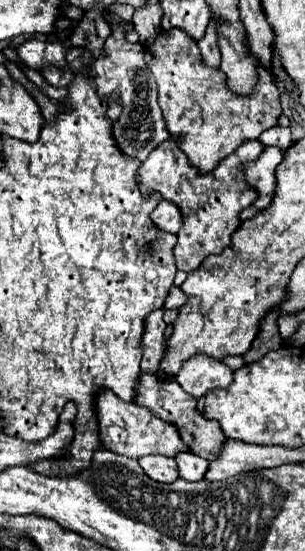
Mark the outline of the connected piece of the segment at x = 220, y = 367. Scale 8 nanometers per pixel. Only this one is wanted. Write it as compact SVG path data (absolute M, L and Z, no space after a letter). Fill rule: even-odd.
M197 354L183 362L177 382L183 390L195 398L205 396L213 388L225 388L233 380L233 370L207 354Z

